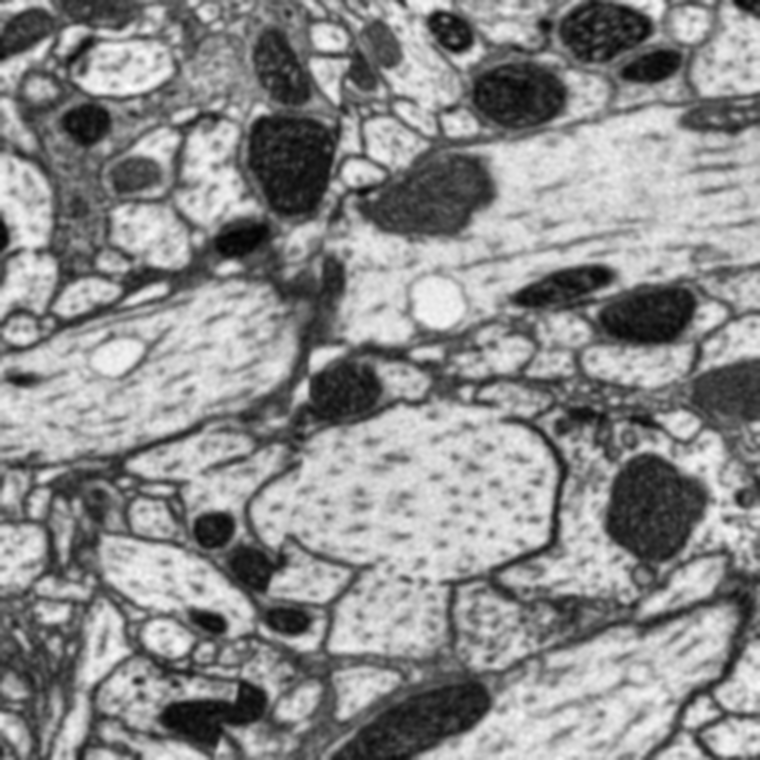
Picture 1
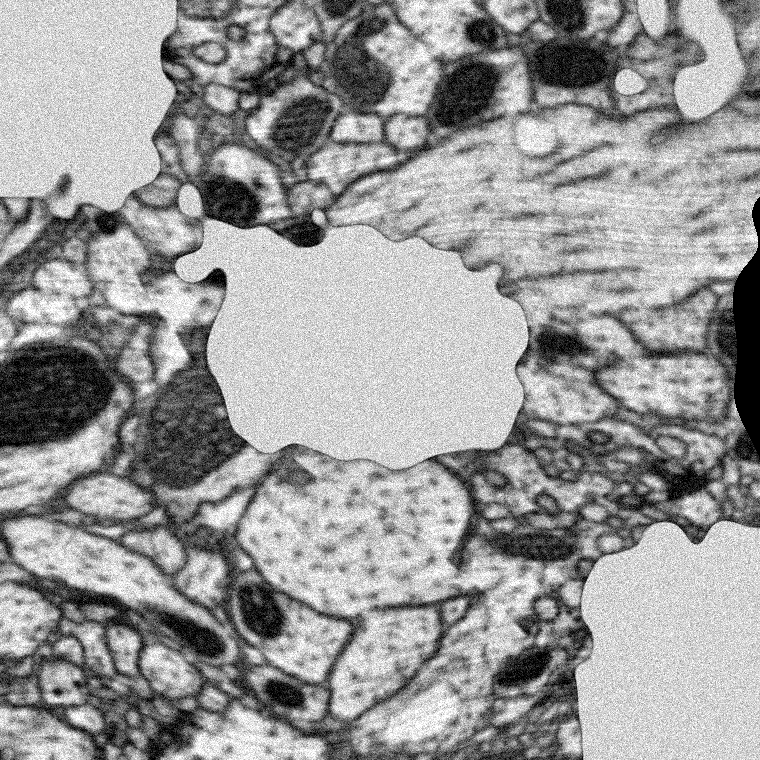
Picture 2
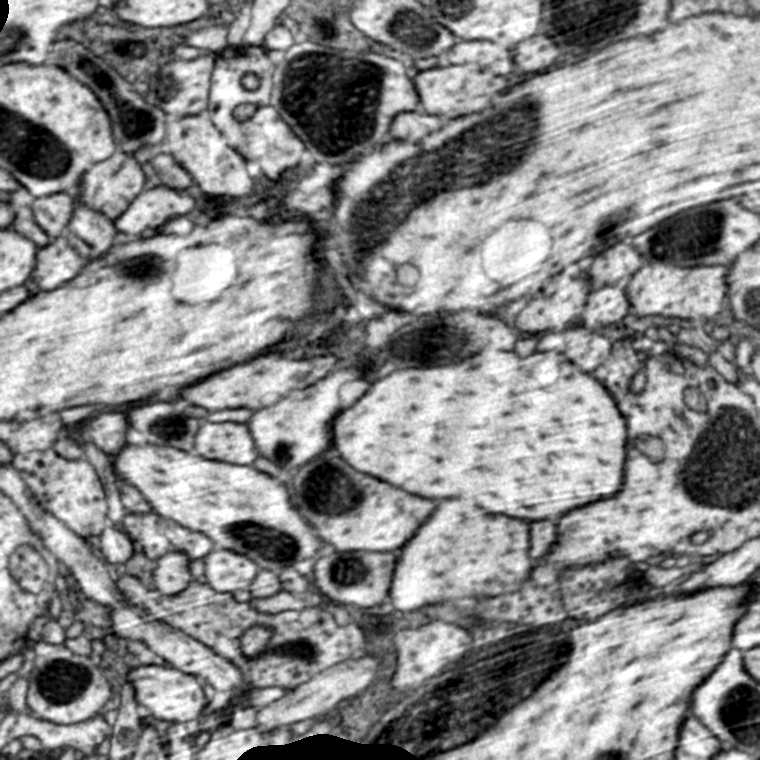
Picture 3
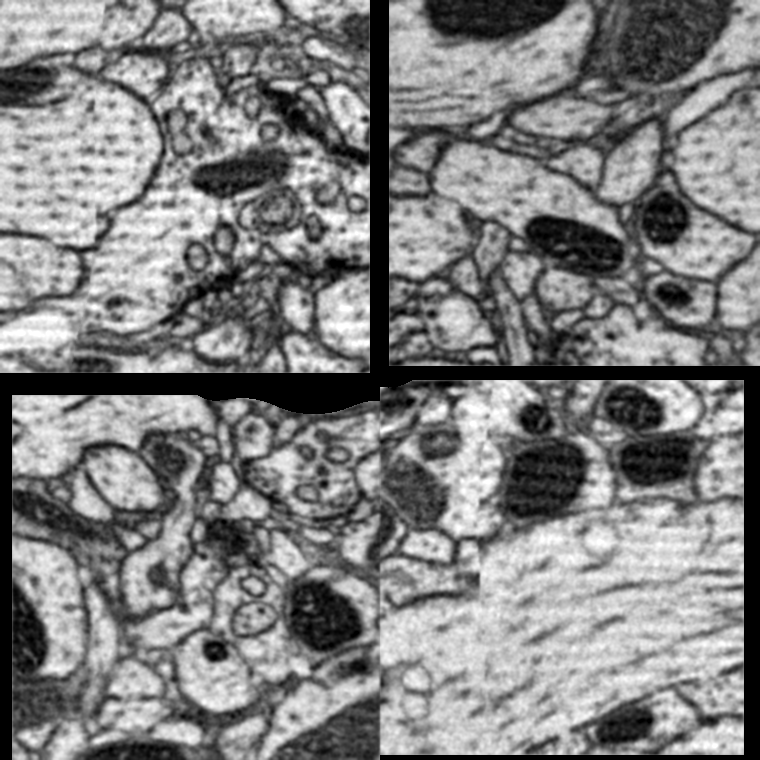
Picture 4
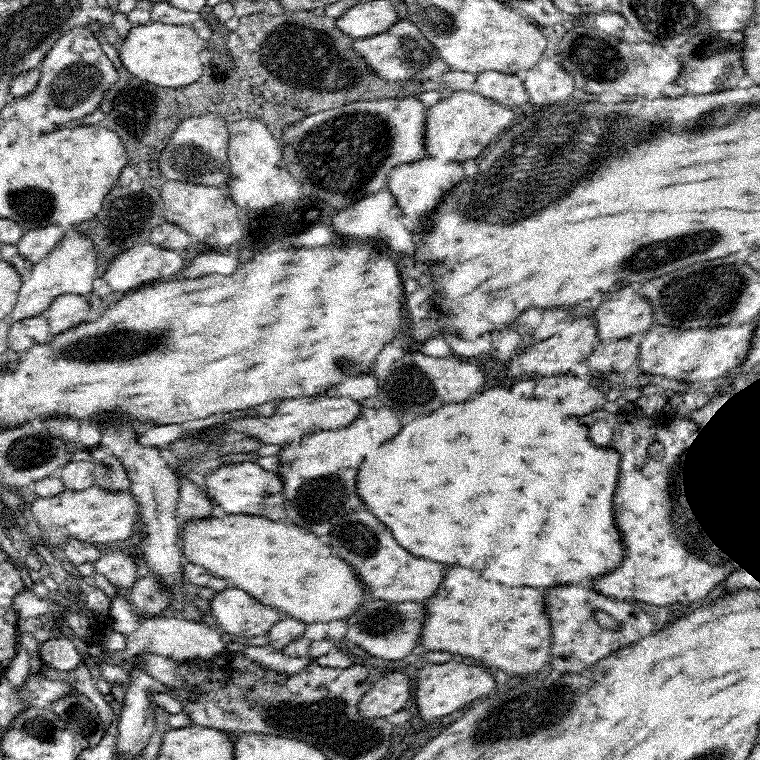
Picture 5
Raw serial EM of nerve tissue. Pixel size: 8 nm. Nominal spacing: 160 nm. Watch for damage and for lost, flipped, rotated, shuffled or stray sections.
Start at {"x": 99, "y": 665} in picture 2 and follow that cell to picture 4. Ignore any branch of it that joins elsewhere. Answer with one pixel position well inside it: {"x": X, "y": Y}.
{"x": 493, "y": 247}

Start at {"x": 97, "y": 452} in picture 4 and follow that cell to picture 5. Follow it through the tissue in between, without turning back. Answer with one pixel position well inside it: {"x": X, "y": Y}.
{"x": 170, "y": 56}

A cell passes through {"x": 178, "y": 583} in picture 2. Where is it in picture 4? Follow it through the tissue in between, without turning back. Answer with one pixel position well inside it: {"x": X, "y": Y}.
{"x": 633, "y": 166}

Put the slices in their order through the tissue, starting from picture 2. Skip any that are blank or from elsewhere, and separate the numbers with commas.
2, 4, 3, 1, 5

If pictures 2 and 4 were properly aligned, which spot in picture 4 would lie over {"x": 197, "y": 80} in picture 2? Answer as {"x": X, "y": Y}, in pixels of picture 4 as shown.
{"x": 283, "y": 516}

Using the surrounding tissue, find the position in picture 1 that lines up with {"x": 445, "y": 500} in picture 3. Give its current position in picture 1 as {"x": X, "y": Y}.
{"x": 347, "y": 565}

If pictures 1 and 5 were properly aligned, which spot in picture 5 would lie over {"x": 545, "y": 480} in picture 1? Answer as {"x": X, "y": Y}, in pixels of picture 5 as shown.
{"x": 584, "y": 487}

